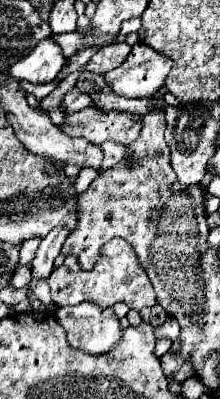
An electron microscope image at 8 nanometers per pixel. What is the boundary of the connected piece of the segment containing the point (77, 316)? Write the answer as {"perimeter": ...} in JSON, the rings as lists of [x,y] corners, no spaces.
{"perimeter":[[[81,303],[75,307],[59,307],[55,311],[55,317],[63,325],[69,345],[85,353],[107,353],[121,339],[119,319],[113,309]]]}

